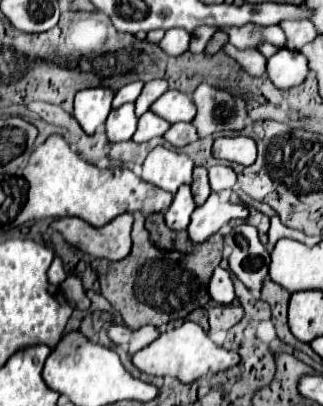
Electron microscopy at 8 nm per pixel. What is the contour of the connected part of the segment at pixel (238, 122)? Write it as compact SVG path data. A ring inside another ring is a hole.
M201 84L193 92L193 104L197 108L197 116L191 124L197 128L199 138L221 130L241 130L245 126L247 110L245 100L239 96L231 96L219 88Z

